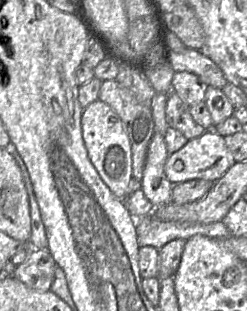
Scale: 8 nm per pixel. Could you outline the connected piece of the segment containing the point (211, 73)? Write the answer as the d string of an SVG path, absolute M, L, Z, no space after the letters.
M185 48L181 52L170 50L169 63L175 72L192 72L208 86L222 89L227 83L222 70L200 50L192 48Z

